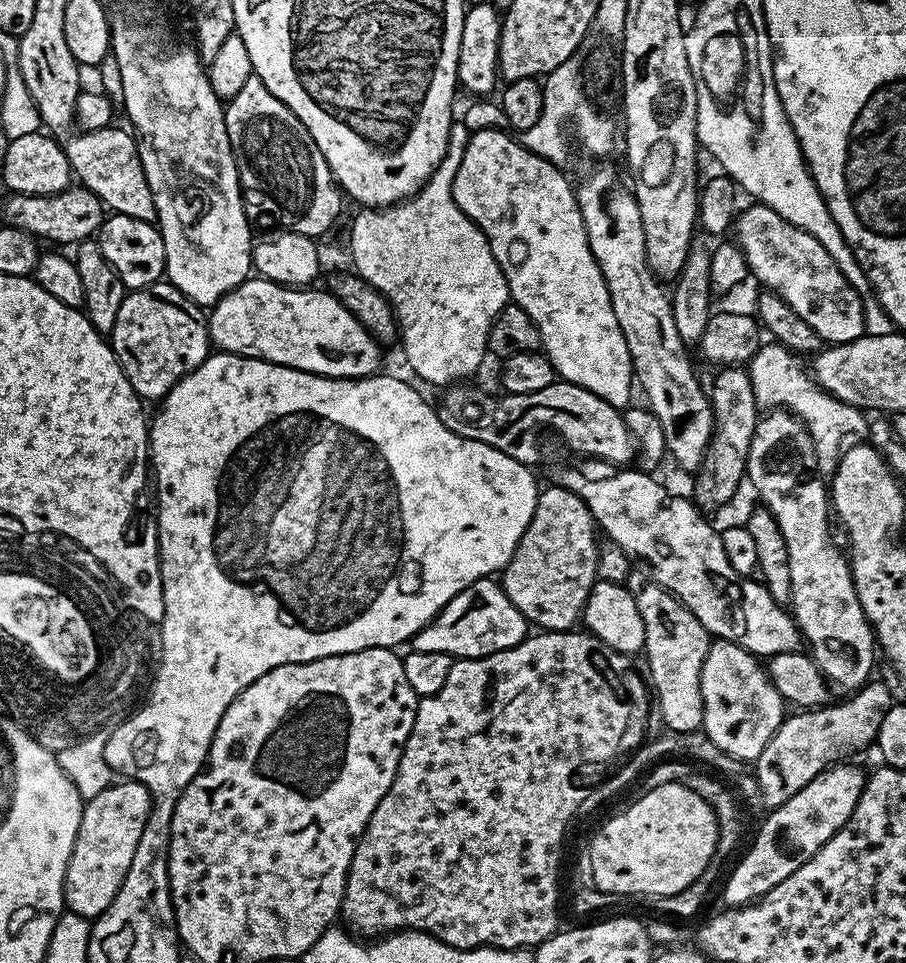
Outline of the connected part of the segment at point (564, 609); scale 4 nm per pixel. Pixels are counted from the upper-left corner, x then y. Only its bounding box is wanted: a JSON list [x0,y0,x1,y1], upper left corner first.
[502,487,598,632]

